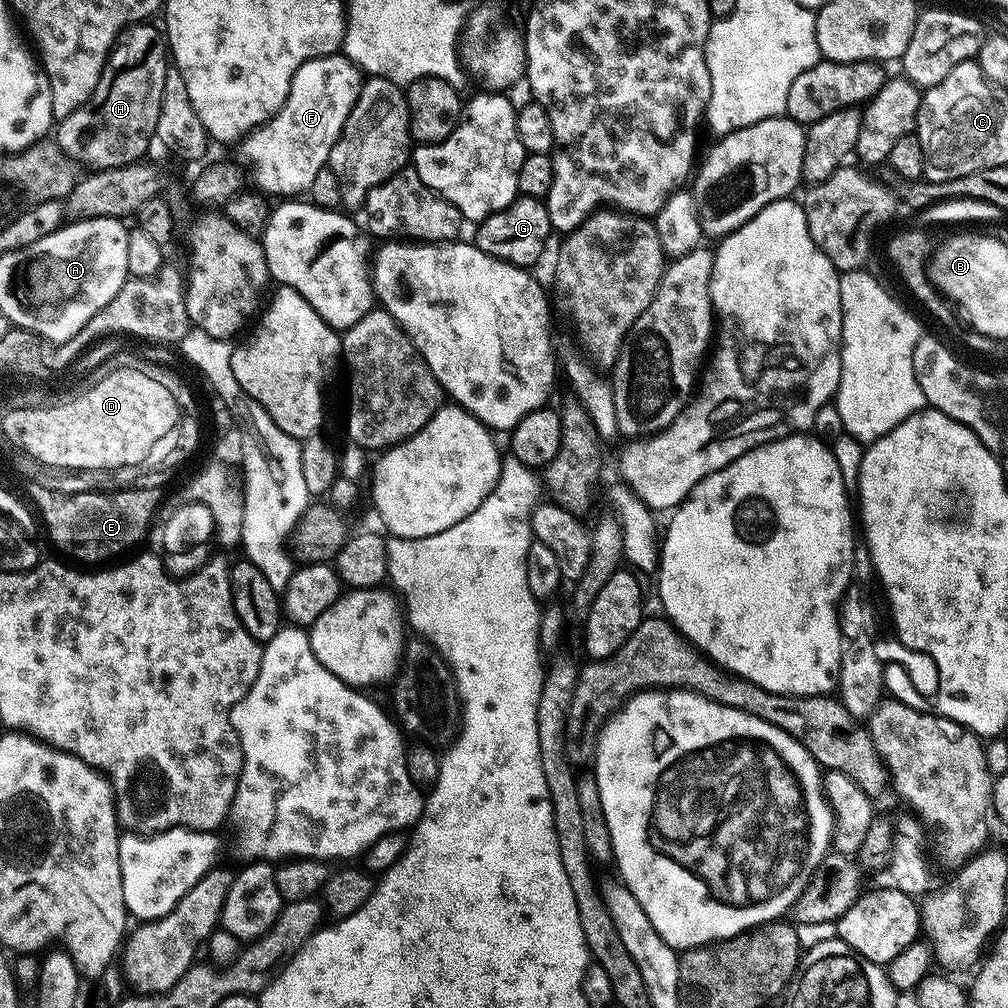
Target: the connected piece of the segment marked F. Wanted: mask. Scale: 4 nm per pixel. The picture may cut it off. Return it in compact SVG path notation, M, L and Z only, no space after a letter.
M343 54L319 56L298 66L286 102L242 141L244 156L252 163L251 179L256 179L255 187L261 193L272 198L296 198L311 189L318 170L328 163L361 83L360 67Z

